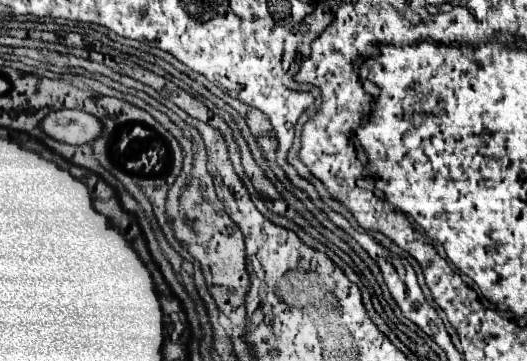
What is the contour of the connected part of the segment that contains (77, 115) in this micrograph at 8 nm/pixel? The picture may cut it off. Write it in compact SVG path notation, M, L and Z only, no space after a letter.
M56 110L40 120L46 136L64 144L88 144L102 132L102 122L82 110Z

